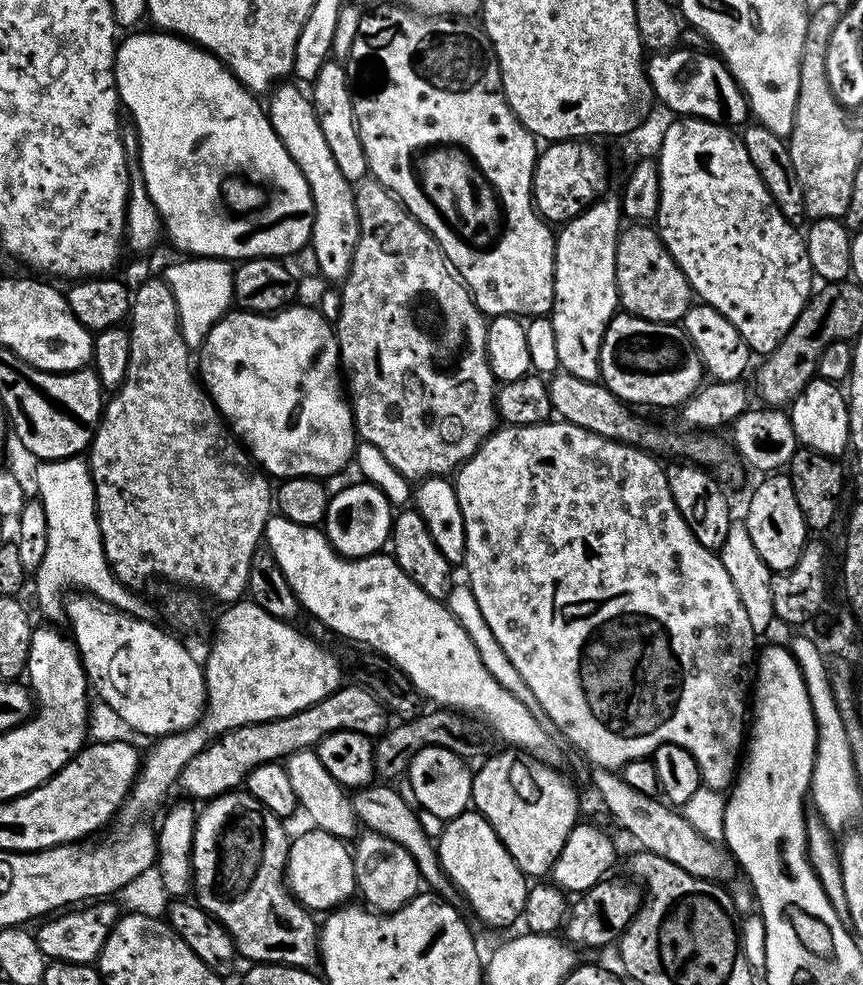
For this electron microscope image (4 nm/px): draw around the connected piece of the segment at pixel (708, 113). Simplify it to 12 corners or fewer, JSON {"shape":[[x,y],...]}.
{"shape":[[653,51],[653,97],[677,117],[727,122],[748,102],[719,55]]}

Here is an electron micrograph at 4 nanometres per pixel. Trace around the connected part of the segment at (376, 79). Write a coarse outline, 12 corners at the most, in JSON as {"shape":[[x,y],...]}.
{"shape":[[380,4],[345,67],[371,179],[485,317],[547,317],[537,137],[464,18]]}

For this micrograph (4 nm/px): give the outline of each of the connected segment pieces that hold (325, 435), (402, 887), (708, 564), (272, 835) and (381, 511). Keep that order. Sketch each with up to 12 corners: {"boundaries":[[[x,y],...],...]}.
{"boundaries":[[[315,307],[232,310],[198,349],[269,477],[329,478],[358,445]],[[365,831],[350,872],[383,914],[421,895],[420,871],[398,842]],[[653,453],[454,473],[498,645],[597,769],[731,785],[758,652]],[[247,790],[199,809],[192,892],[248,962],[311,969],[290,836]],[[367,482],[333,491],[322,531],[340,558],[389,543],[394,505]]]}

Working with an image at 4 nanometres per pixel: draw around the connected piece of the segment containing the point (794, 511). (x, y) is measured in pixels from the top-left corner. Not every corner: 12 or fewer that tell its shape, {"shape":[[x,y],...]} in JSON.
{"shape":[[788,474],[753,490],[746,530],[773,573],[810,540]]}

